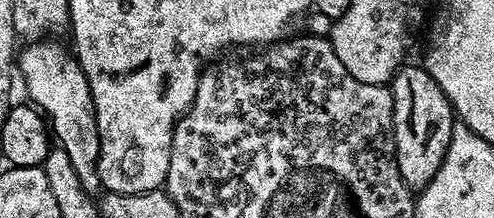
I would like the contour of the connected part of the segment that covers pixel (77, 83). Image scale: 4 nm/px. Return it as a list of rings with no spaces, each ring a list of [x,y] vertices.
[[[44,38],[38,42],[31,42],[27,48],[18,53],[17,72],[23,75],[23,84],[27,87],[30,103],[43,113],[49,121],[50,131],[57,141],[58,147],[64,148],[69,154],[69,162],[73,162],[73,170],[77,170],[77,178],[81,178],[81,186],[95,194],[100,191],[99,182],[99,155],[101,154],[101,138],[97,130],[97,114],[93,106],[93,94],[89,90],[87,75],[81,70],[79,61],[70,51],[67,52],[59,44],[54,44],[54,39]]]

